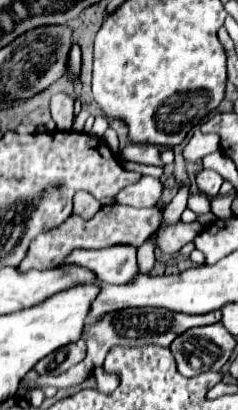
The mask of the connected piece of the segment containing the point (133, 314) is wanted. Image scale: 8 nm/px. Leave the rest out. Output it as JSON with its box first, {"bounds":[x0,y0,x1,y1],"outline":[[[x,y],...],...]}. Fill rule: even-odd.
{"bounds":[21,309,221,389],"outline":[[[121,309],[117,313],[105,313],[105,315],[97,317],[91,323],[85,323],[83,339],[87,341],[87,355],[85,355],[85,359],[79,365],[75,365],[73,369],[61,373],[59,377],[41,377],[35,383],[21,383],[21,385],[31,385],[33,389],[43,389],[45,385],[53,385],[57,389],[59,387],[69,387],[69,385],[81,383],[89,373],[93,373],[93,369],[101,367],[107,351],[111,347],[115,347],[115,345],[137,347],[137,345],[155,343],[155,345],[167,347],[183,331],[187,331],[191,327],[197,327],[197,325],[211,325],[211,323],[217,323],[219,319],[221,319],[221,311],[205,313],[201,317],[197,317],[197,315],[185,315],[185,313],[173,313],[173,311],[167,311],[167,309]]]}

